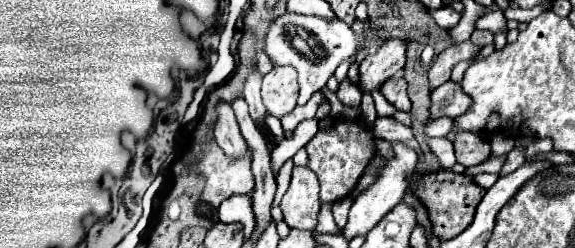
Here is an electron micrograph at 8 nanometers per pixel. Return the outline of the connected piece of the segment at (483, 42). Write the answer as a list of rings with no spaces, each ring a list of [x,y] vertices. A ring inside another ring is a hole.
[[[476,29],[475,32],[472,33],[470,41],[478,46],[484,47],[493,43],[494,35],[490,31]]]

